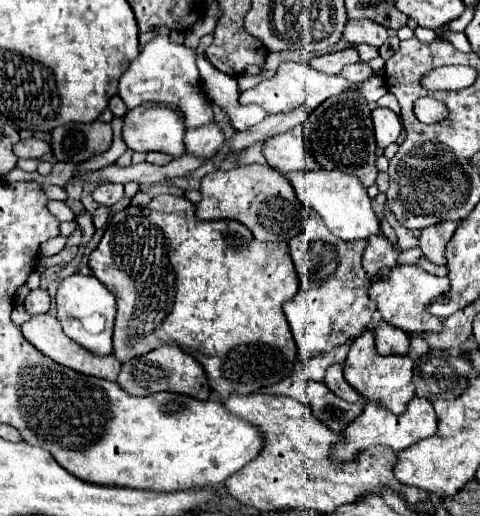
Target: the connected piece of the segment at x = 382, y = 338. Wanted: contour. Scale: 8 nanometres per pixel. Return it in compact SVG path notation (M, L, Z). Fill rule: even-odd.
M379 322L375 328L375 344L379 354L389 356L389 354L399 354L407 356L409 354L409 336L393 326L387 326L385 322Z

